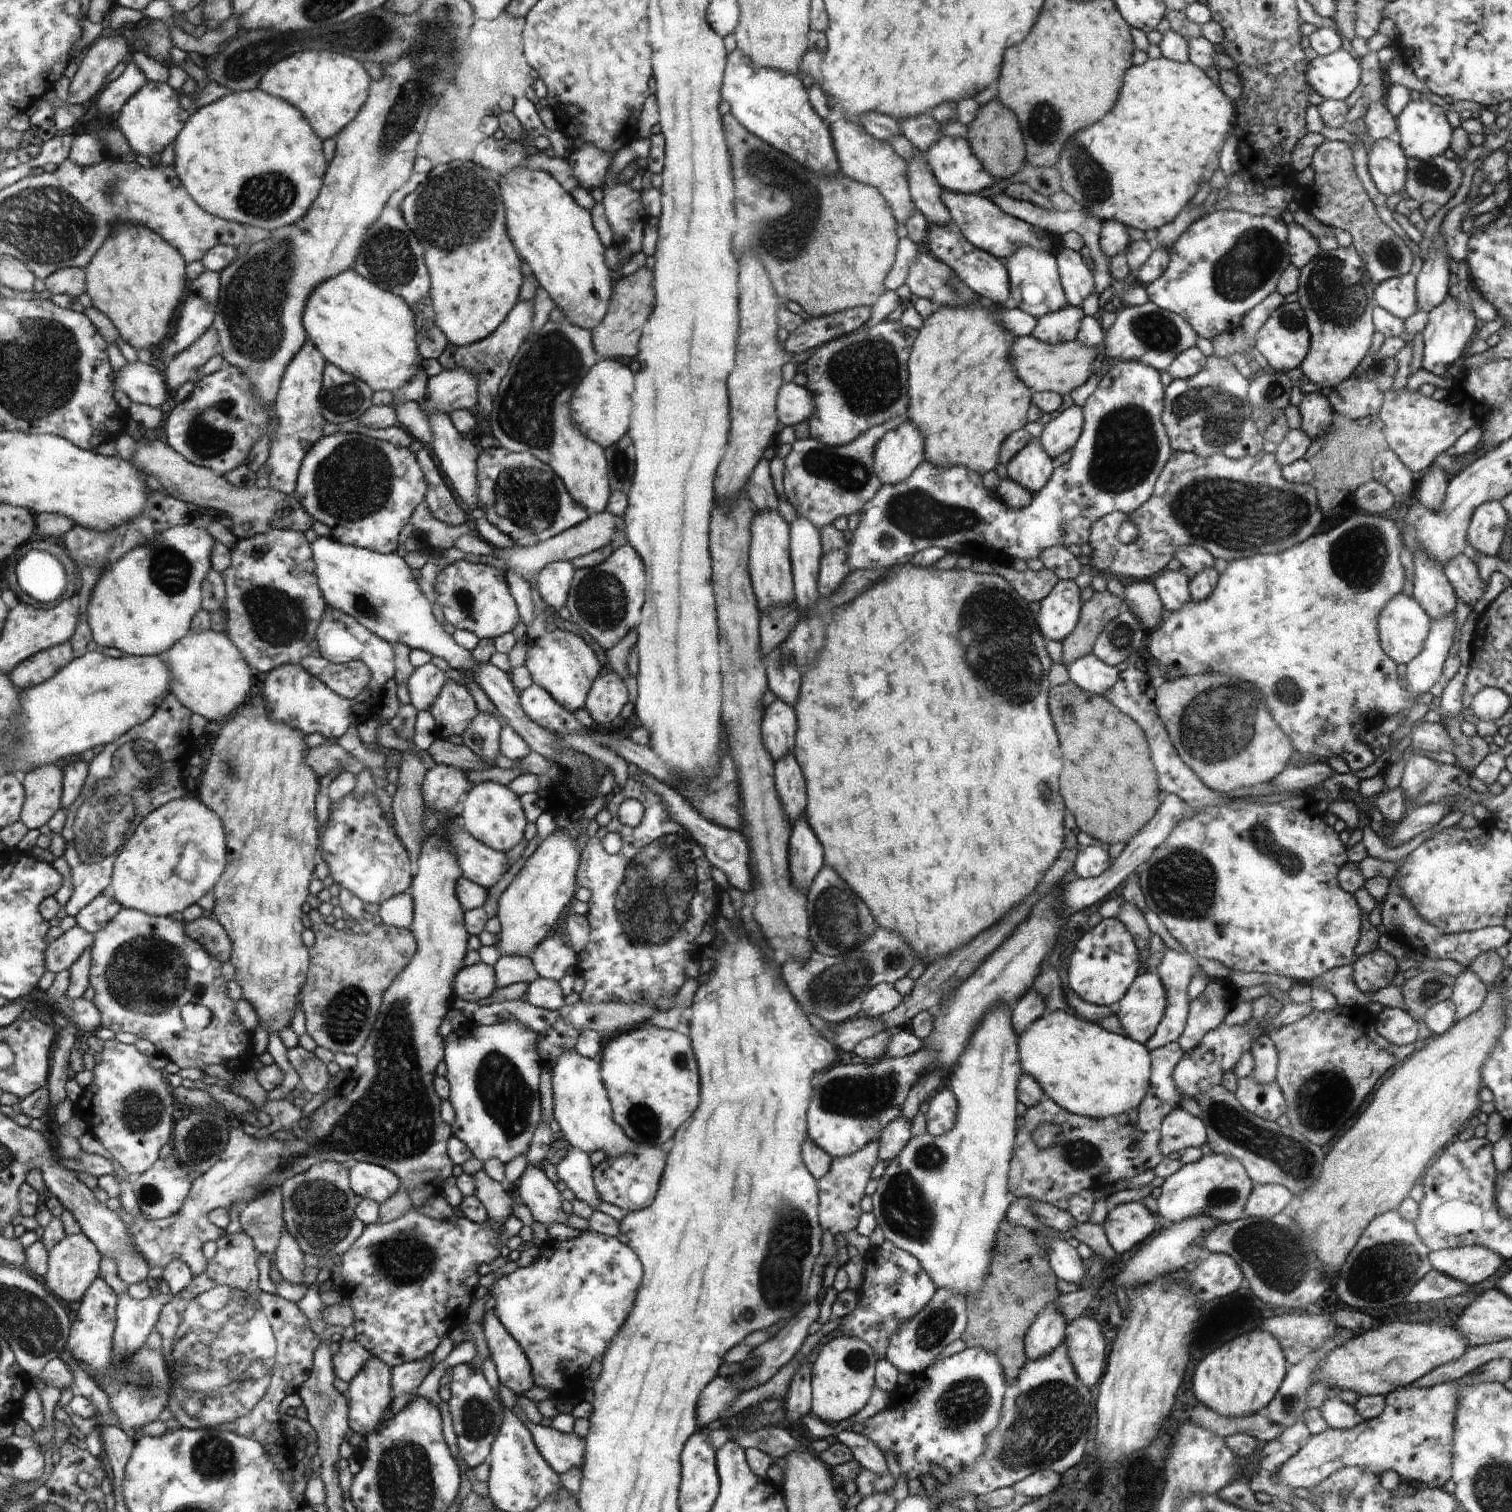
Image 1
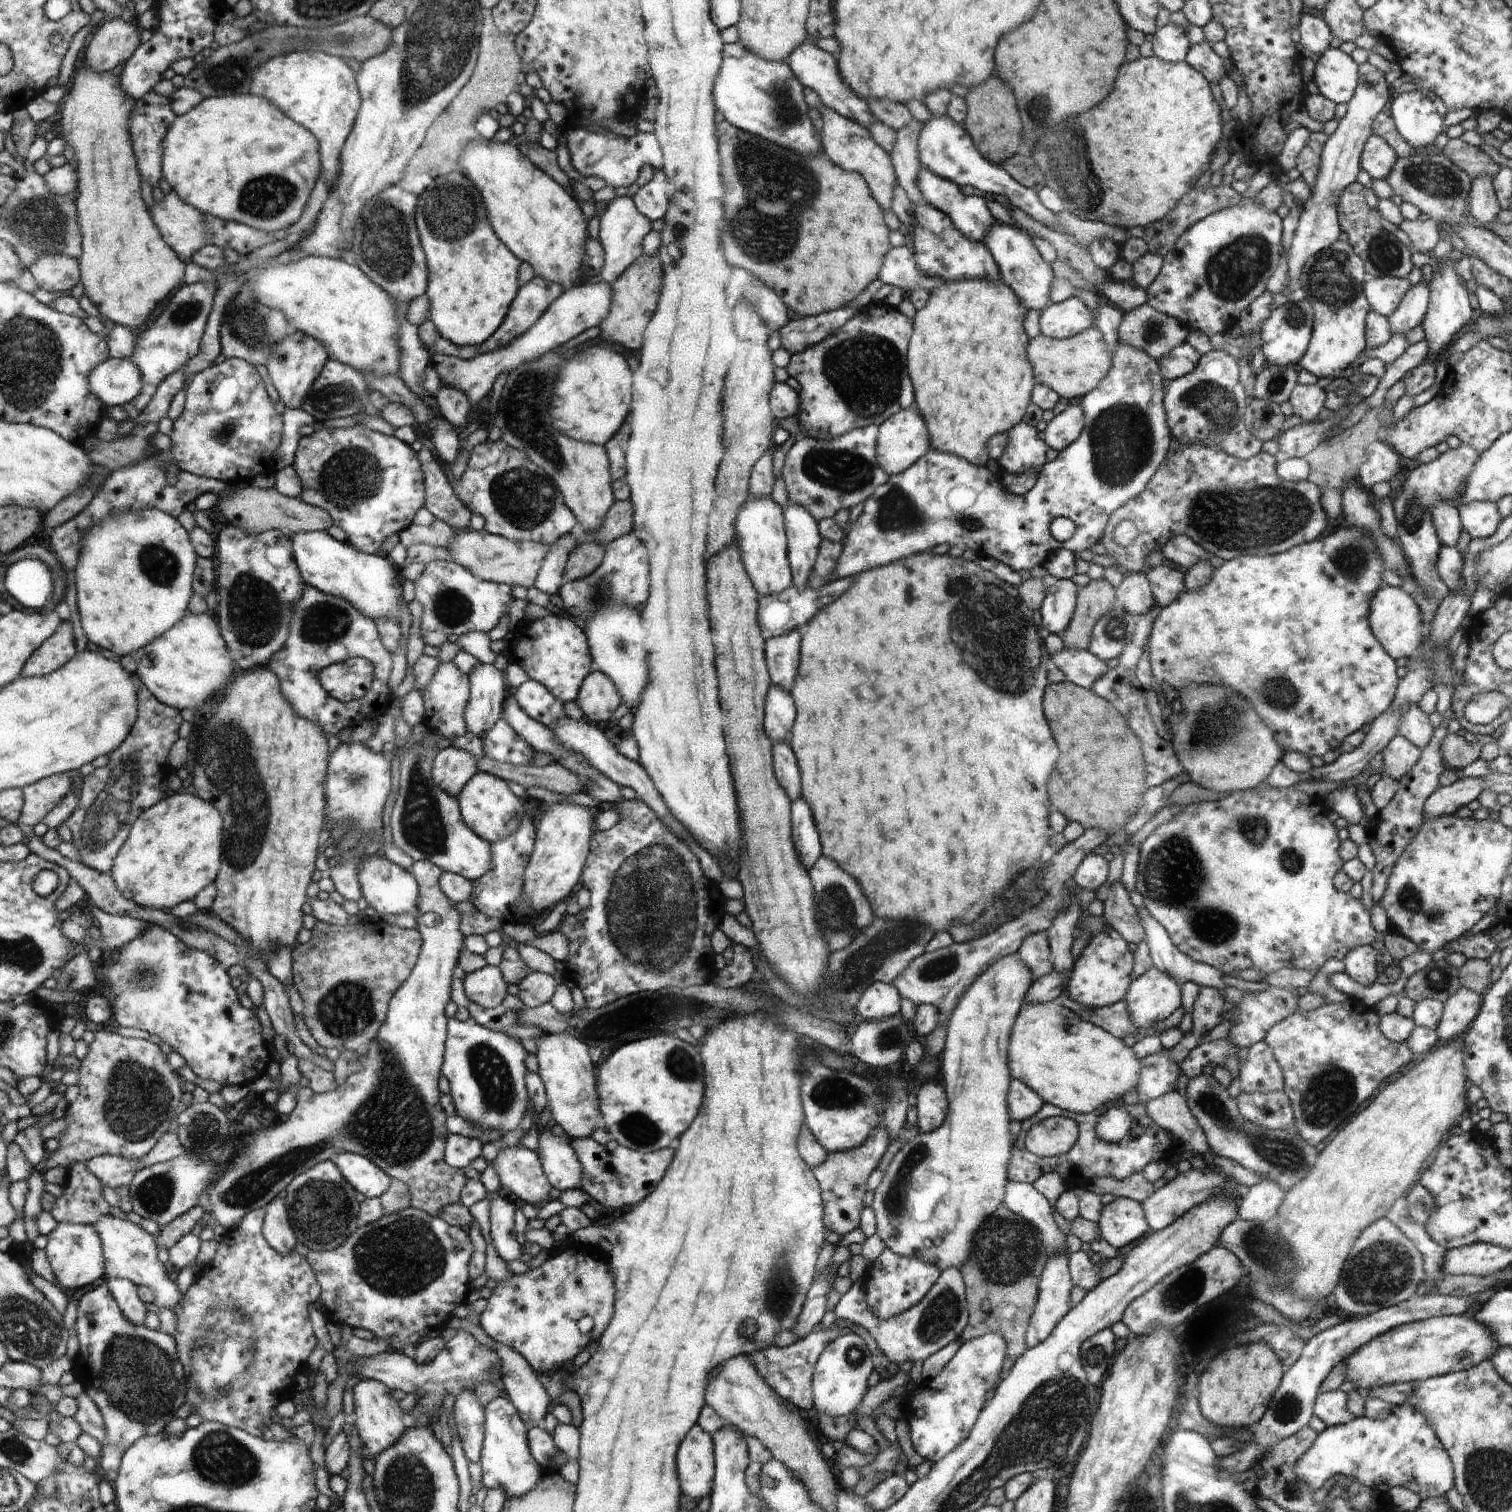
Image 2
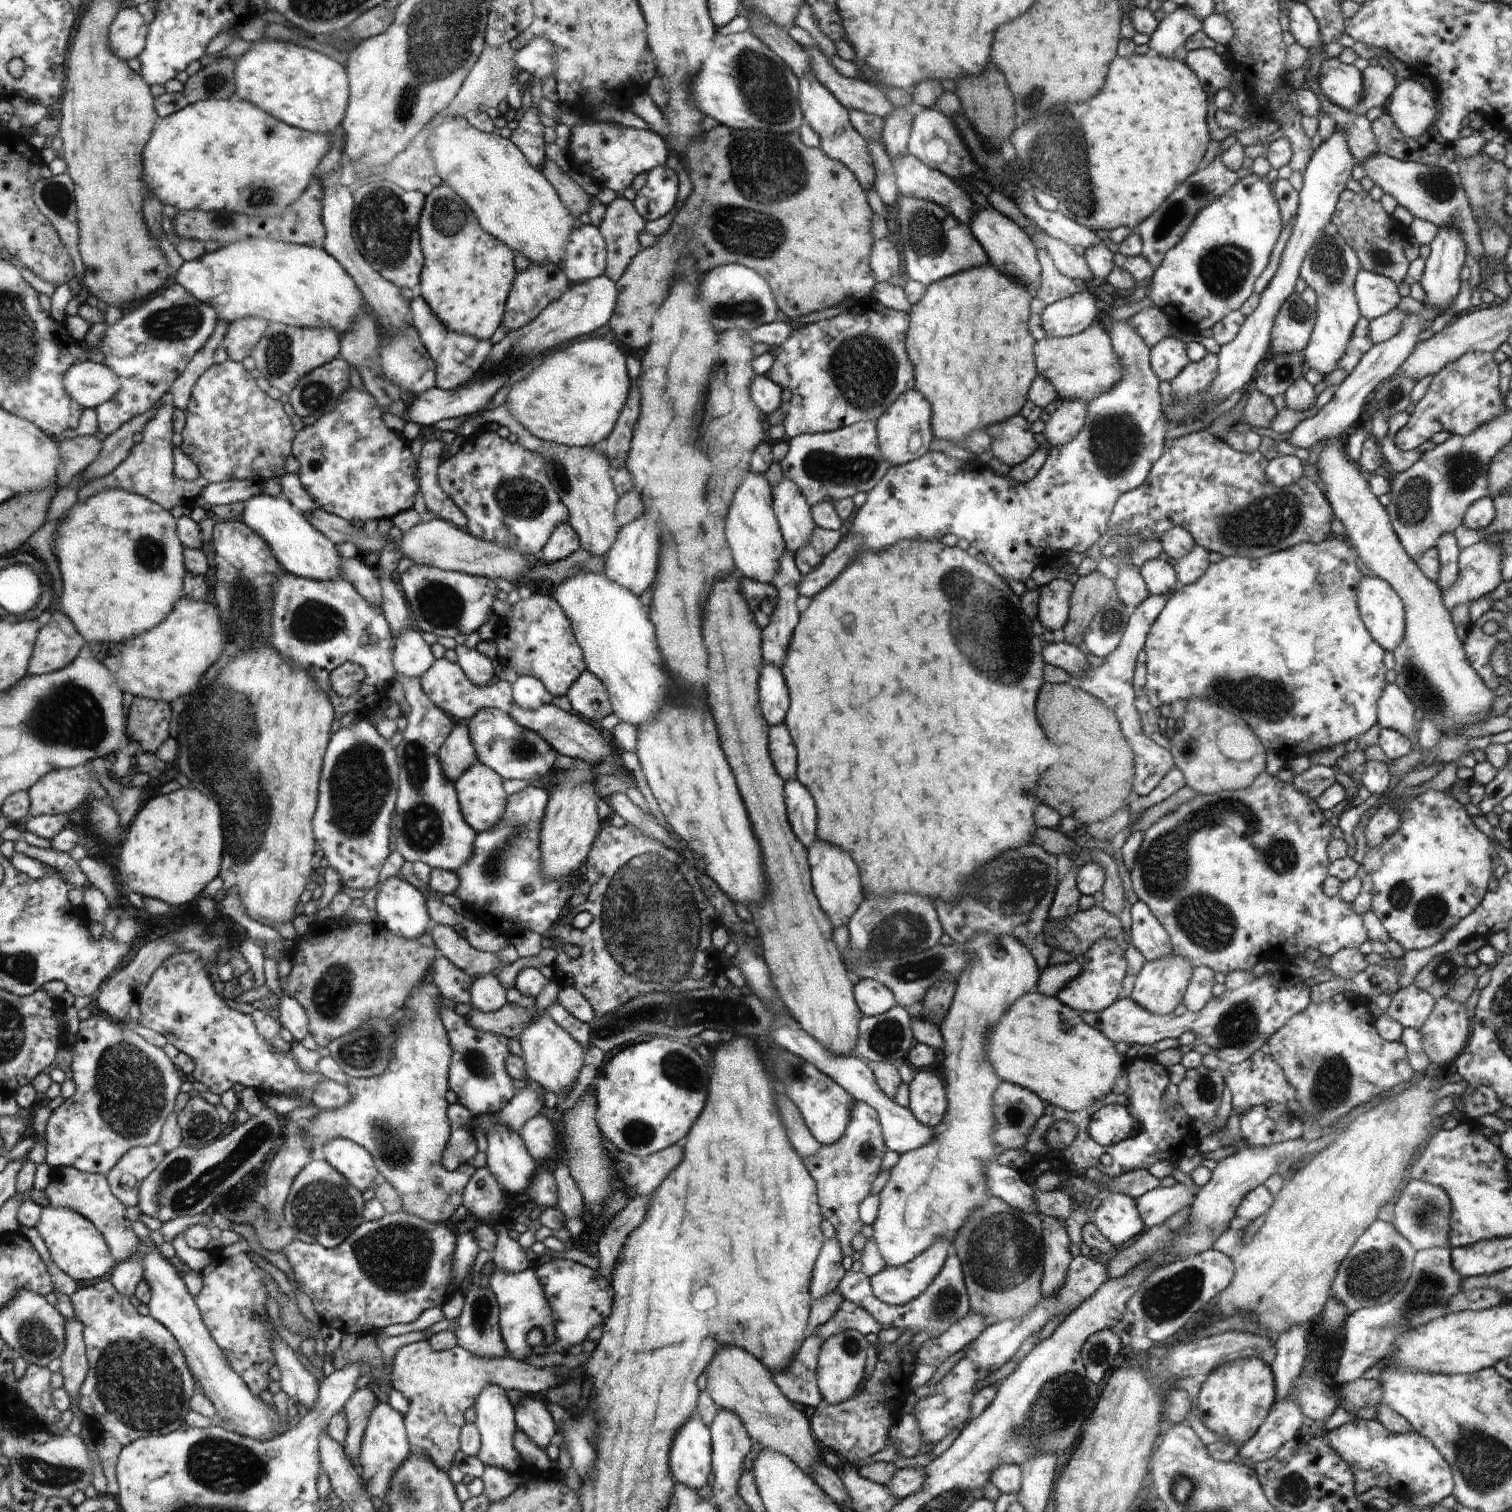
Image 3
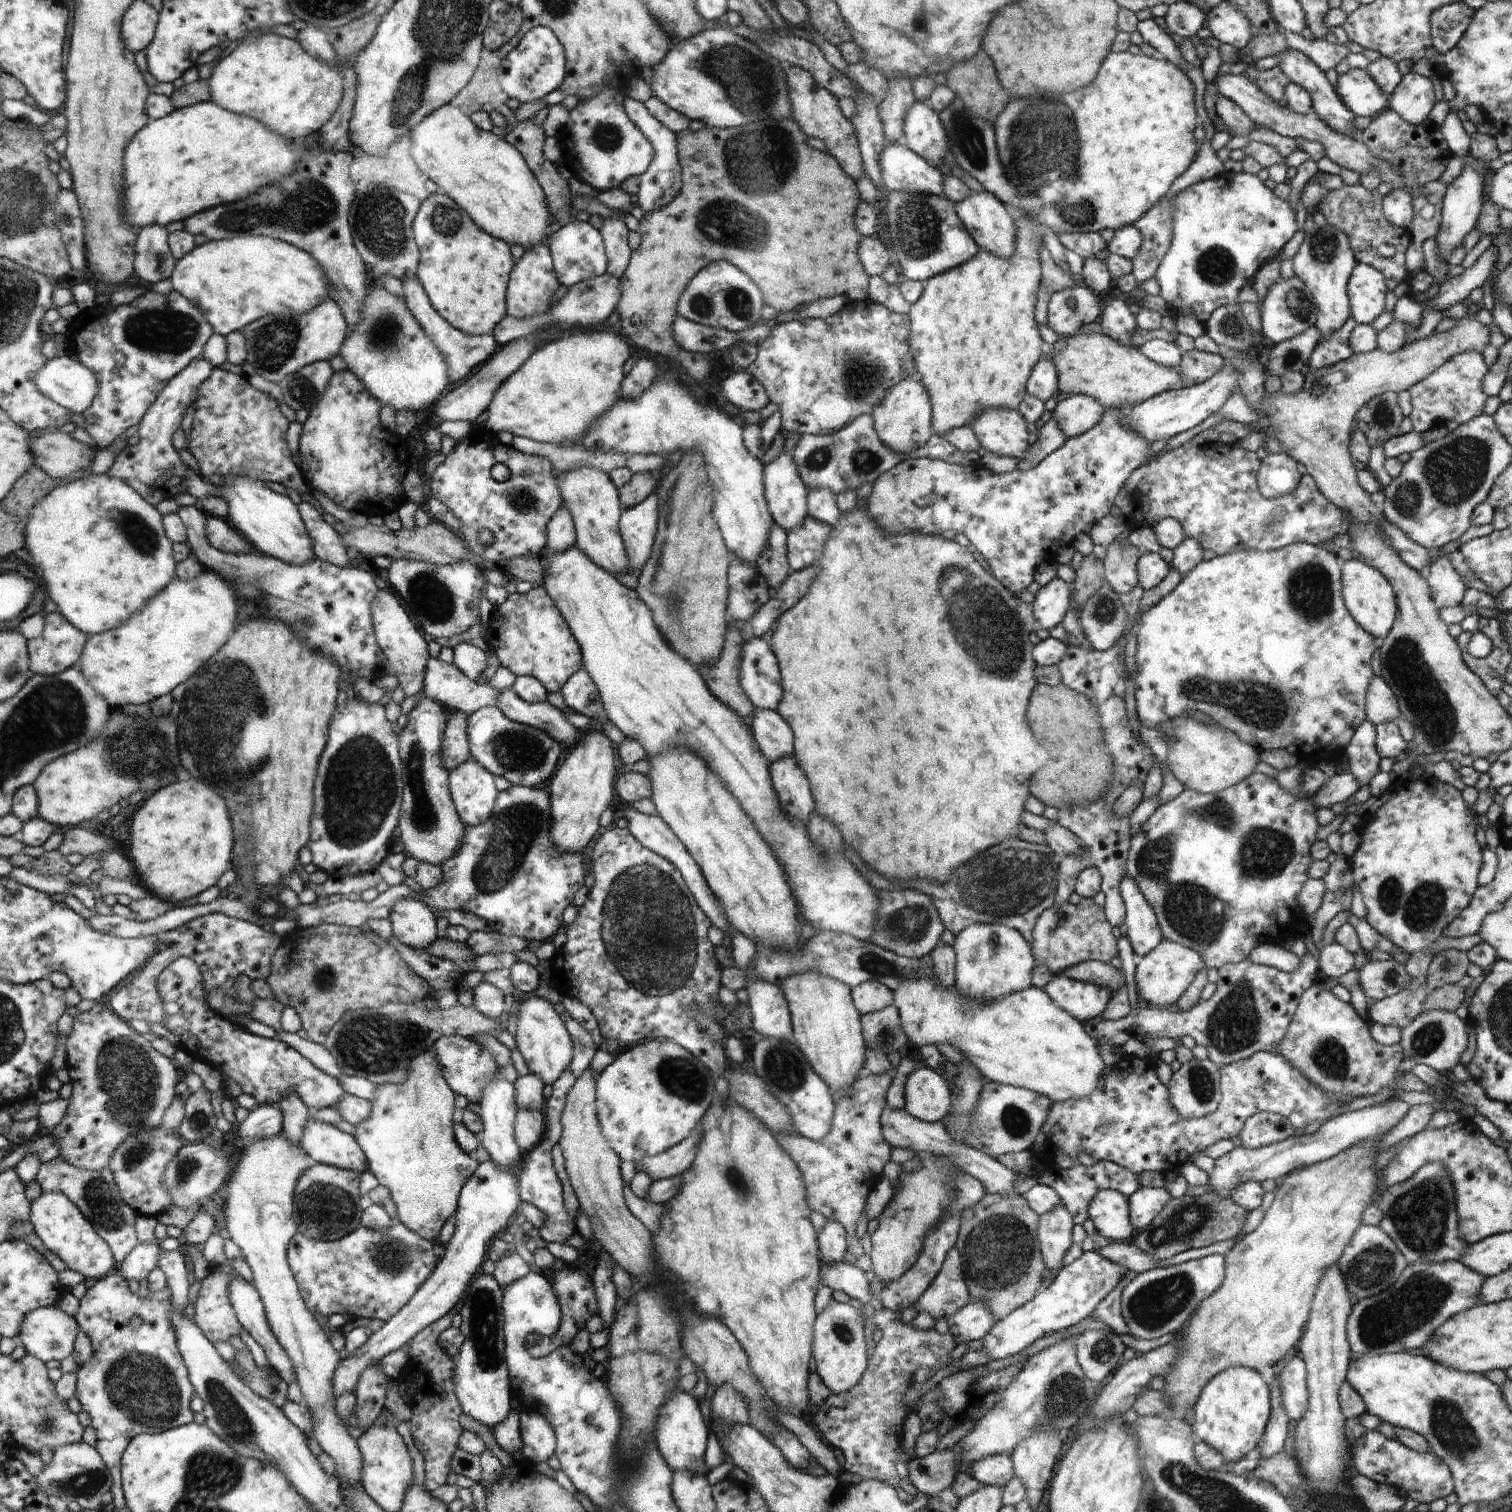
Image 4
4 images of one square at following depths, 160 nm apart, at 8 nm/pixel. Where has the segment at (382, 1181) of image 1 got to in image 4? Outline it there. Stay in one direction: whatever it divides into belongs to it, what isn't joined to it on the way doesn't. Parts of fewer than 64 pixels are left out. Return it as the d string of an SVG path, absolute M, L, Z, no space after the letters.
M322 1120L304 1122L300 1138L301 1149L312 1163L323 1163L360 1175L369 1168L368 1157L357 1139L336 1126Z

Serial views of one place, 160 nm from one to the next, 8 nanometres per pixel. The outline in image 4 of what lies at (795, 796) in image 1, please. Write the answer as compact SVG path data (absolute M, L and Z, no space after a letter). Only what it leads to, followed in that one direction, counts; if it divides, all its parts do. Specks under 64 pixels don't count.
M757 709L750 726L757 746L770 764L793 756L792 729L777 710Z

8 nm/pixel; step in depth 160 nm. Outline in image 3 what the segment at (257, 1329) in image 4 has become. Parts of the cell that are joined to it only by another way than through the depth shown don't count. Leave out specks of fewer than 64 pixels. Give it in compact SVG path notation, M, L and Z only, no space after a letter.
M272 1336L271 1340L273 1340L276 1365L281 1370L281 1390L289 1396L292 1404L298 1401L310 1410L319 1399L316 1378L306 1369L306 1363L284 1340L279 1336Z

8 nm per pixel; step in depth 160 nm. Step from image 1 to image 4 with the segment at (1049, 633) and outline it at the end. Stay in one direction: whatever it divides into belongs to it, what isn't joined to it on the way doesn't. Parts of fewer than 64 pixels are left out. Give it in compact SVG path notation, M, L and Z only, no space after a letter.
M1056 577L1041 586L1033 601L1033 613L1040 628L1054 628L1064 622L1070 608L1070 590L1066 582Z

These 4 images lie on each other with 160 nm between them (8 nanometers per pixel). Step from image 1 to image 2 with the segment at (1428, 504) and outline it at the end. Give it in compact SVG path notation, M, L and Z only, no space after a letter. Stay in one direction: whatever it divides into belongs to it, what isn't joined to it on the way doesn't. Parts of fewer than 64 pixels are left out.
M1436 503L1433 504L1429 515L1433 518L1433 525L1441 544L1454 547L1463 530L1457 506L1450 503Z

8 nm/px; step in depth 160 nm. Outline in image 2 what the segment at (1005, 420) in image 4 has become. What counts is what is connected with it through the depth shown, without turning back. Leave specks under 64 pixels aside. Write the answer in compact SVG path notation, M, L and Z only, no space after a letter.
M1025 422L1006 432L1006 448L997 459L999 467L1004 467L1007 473L1022 474L1036 470L1039 472L1046 465L1046 444L1038 438L1036 428Z

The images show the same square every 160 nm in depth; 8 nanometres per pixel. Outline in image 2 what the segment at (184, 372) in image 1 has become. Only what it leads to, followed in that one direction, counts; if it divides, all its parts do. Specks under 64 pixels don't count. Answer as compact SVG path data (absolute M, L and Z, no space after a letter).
M184 368L180 372L175 372L170 375L160 387L157 389L156 394L153 396L152 403L148 404L144 413L138 418L136 425L144 425L148 423L158 422L165 418L168 414L170 403L174 396L182 390L184 386Z

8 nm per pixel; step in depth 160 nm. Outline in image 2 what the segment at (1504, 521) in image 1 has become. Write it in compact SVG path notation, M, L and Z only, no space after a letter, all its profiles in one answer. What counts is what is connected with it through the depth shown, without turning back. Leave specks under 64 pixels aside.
M1472 501L1457 504L1461 525L1472 539L1485 539L1492 536L1503 519L1495 503Z

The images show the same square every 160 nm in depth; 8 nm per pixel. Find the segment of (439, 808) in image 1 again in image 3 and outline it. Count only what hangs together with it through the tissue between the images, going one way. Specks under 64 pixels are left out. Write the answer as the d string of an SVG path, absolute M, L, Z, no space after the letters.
M458 722L452 734L440 748L440 761L445 776L453 784L473 766L477 760L476 747L469 735L469 727L465 722Z

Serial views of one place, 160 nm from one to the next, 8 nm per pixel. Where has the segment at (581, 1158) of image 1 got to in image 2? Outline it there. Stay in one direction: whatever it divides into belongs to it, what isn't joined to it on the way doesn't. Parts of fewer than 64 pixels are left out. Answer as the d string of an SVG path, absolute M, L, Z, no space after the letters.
M550 1126L540 1130L538 1152L545 1176L555 1190L581 1189L582 1166L577 1154L570 1142L552 1134Z

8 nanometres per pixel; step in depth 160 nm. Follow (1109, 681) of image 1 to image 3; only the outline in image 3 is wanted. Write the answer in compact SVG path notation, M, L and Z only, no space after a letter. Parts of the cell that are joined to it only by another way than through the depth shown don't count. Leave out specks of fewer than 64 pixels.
M1066 642L1045 644L1044 659L1046 663L1068 672L1072 678L1084 674L1089 665L1080 648Z

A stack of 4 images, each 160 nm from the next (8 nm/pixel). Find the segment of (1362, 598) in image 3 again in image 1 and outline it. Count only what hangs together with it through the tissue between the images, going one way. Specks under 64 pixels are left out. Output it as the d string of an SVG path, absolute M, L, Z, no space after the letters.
M1404 592L1394 594L1386 602L1386 606L1382 608L1377 619L1378 636L1382 650L1397 665L1408 664L1410 660L1413 660L1420 654L1422 644L1424 644L1424 640L1426 640L1430 631L1430 622L1431 619L1428 617L1428 614L1412 596L1404 594Z

